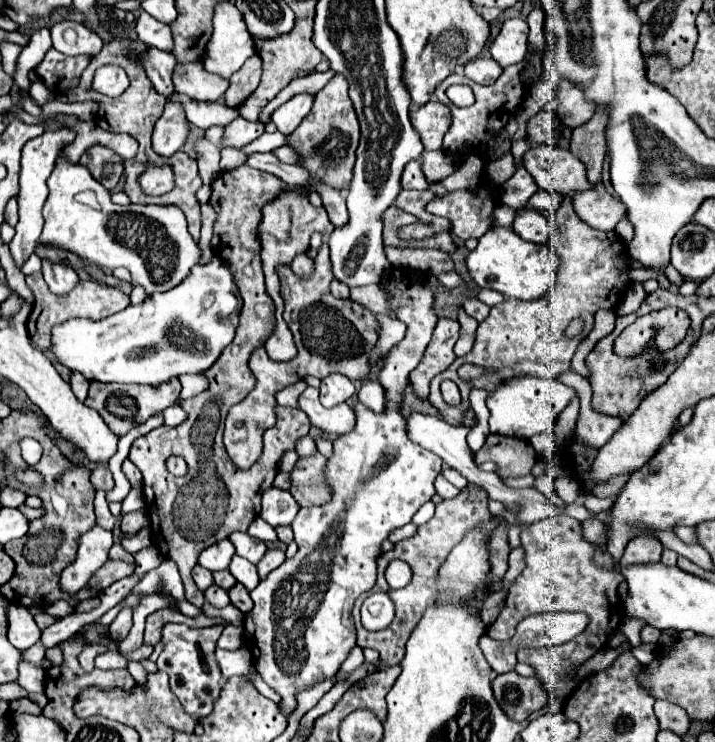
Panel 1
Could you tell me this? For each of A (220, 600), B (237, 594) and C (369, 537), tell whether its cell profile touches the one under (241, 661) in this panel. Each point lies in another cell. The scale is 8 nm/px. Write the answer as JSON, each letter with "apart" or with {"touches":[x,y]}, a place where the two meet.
{"A":"apart","B":"apart","C":{"touches":[251,658]}}

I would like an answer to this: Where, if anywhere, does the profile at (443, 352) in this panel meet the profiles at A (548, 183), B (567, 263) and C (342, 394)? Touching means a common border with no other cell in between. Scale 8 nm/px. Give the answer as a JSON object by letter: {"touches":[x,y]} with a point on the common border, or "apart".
{"A":"apart","B":{"touches":[437,375]},"C":"apart"}

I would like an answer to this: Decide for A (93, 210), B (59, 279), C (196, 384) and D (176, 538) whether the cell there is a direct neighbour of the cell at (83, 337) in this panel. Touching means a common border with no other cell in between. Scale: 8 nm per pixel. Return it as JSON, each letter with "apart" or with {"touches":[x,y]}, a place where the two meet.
{"A":{"touches":[175,285]},"B":"apart","C":{"touches":[189,373]},"D":{"touches":[238,314]}}

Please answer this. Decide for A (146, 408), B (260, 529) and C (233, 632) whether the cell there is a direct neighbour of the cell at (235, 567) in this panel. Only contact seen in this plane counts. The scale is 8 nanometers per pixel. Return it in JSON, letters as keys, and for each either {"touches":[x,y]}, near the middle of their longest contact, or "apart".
{"A":"apart","B":"apart","C":"apart"}

